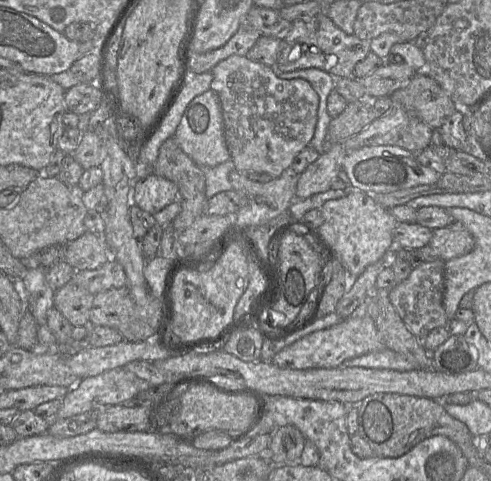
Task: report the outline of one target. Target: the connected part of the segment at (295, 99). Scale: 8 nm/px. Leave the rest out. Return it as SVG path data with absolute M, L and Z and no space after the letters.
M231 55L211 69L210 89L217 93L223 114L226 146L236 170L244 176L266 173L279 177L291 167L296 155L312 140L318 121L319 96L305 79L282 79L267 65L252 61L246 56Z

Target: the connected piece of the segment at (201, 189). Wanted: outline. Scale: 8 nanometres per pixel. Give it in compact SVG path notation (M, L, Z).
M168 138L160 147L156 162L152 165L152 172L174 182L179 189L178 200L181 203L181 212L172 221L172 226L178 233L182 233L193 222L205 214L206 197L205 175L201 168L179 147L176 139Z

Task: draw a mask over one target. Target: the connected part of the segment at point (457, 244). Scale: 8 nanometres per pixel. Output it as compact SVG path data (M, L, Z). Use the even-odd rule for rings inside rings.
M453 222L446 227L432 230L429 245L446 262L470 253L475 247L475 240L464 225Z

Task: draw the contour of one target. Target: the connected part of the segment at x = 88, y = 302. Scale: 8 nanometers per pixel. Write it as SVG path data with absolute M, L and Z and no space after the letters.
M67 283L54 292L54 307L72 326L88 326L94 295L75 283Z

